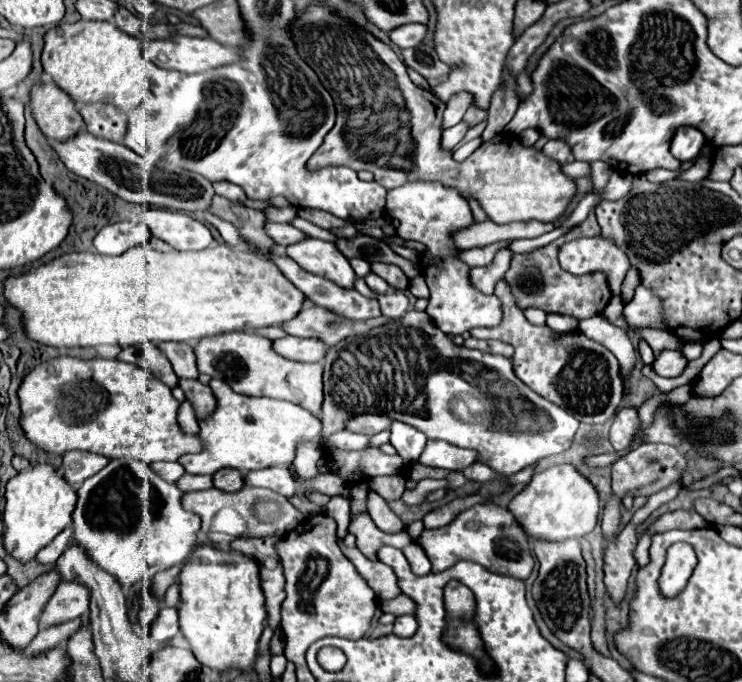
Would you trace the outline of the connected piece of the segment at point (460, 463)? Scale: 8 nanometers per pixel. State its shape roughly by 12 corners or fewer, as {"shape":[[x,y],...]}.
{"shape":[[428,441],[422,465],[462,471],[476,451],[446,441]]}

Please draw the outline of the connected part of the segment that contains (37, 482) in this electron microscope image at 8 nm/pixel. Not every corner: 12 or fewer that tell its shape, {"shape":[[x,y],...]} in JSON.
{"shape":[[50,465],[6,485],[4,549],[28,563],[70,521],[76,491]]}

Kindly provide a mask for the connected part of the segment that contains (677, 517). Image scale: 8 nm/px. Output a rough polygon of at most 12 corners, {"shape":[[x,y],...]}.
{"shape":[[670,511],[652,521],[644,533],[702,529],[696,511]]}

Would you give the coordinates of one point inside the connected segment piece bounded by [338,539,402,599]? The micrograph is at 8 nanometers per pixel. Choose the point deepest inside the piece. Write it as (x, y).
(380, 577)

